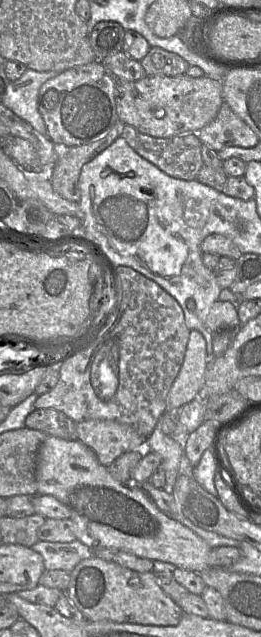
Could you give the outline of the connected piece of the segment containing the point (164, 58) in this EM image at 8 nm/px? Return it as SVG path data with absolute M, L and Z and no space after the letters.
M151 47L147 55L139 61L146 75L174 77L185 74L189 64L180 55L159 47Z

